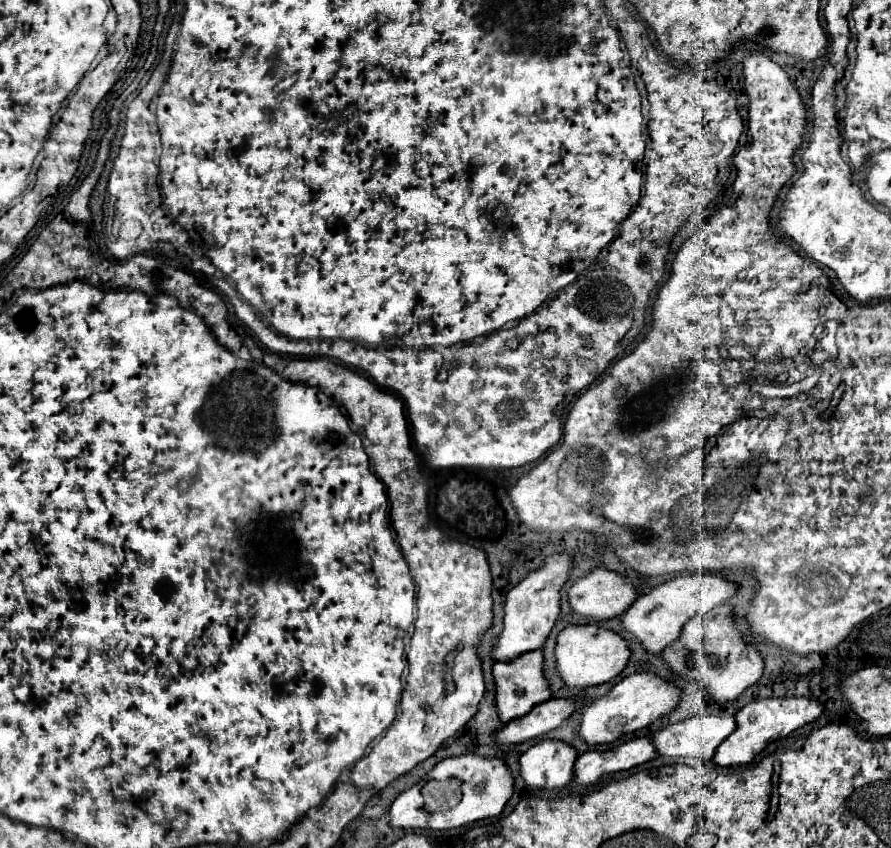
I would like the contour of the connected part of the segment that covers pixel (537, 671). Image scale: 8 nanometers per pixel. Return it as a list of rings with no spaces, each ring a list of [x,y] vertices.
[[[540,649],[524,653],[516,661],[496,663],[492,669],[492,675],[496,683],[496,709],[498,709],[498,717],[502,723],[510,723],[516,717],[524,717],[526,713],[530,713],[532,707],[552,697],[546,685],[546,679],[542,675],[542,651]]]

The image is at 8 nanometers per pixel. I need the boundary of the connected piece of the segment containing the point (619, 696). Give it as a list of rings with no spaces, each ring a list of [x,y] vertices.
[[[634,673],[614,685],[606,695],[594,699],[580,715],[578,737],[588,745],[606,745],[618,741],[622,735],[634,733],[642,727],[648,727],[652,721],[670,713],[680,701],[680,691],[672,683],[652,675],[652,673]]]

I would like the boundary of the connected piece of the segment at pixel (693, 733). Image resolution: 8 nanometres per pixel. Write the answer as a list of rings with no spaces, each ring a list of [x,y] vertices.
[[[696,715],[688,717],[682,723],[668,725],[666,729],[652,735],[652,745],[658,755],[664,757],[692,757],[700,761],[710,761],[714,757],[716,747],[736,729],[734,717],[718,717],[718,715]]]

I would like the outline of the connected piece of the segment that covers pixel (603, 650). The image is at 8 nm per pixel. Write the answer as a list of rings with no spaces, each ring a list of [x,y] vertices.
[[[570,625],[556,639],[556,671],[566,689],[586,689],[608,683],[626,667],[628,643],[614,631],[598,625]]]

